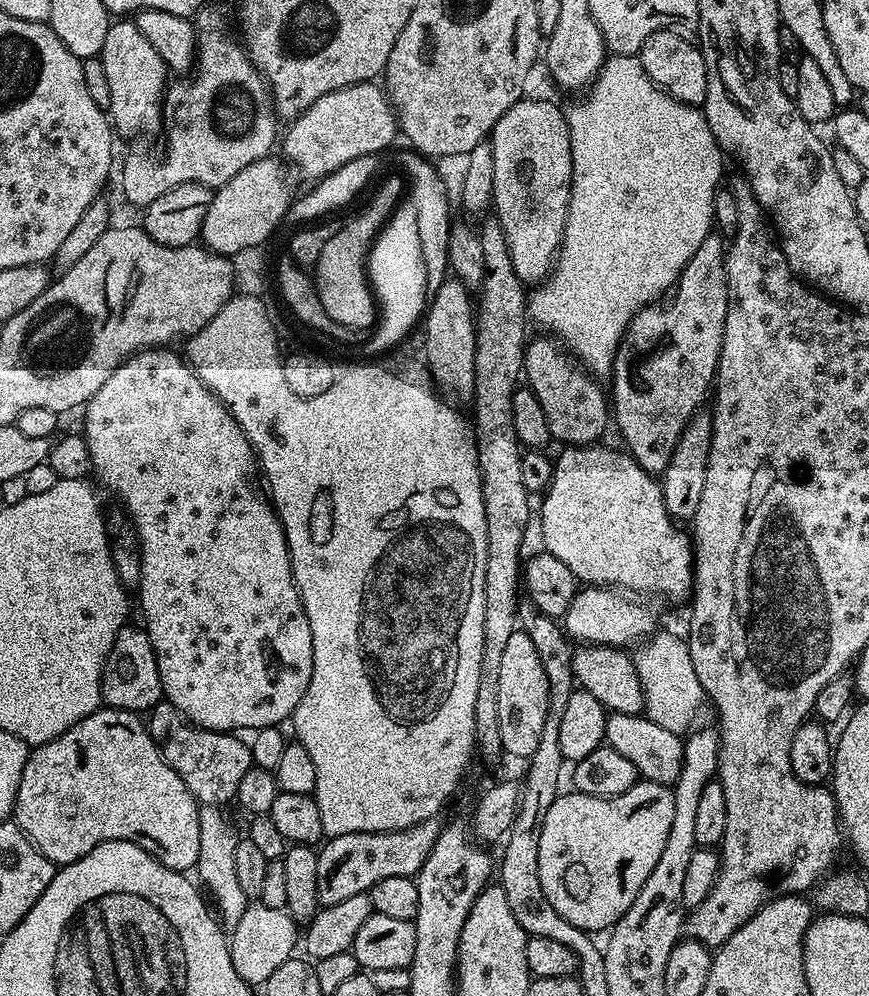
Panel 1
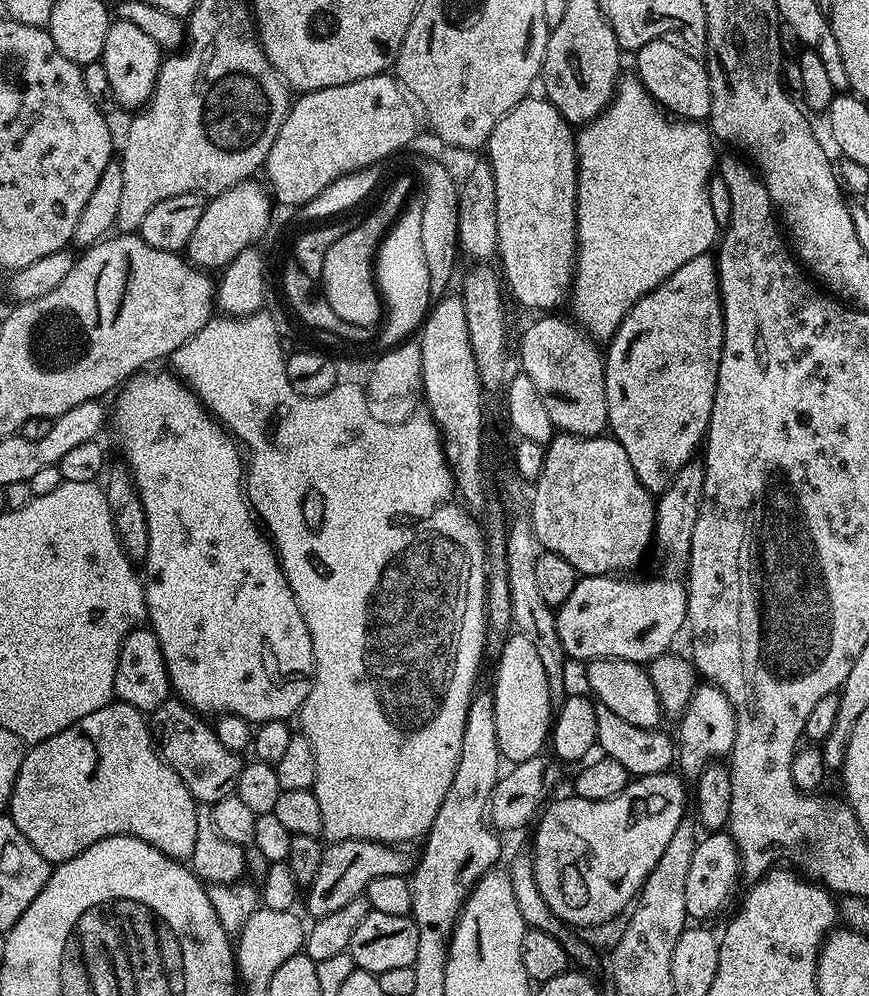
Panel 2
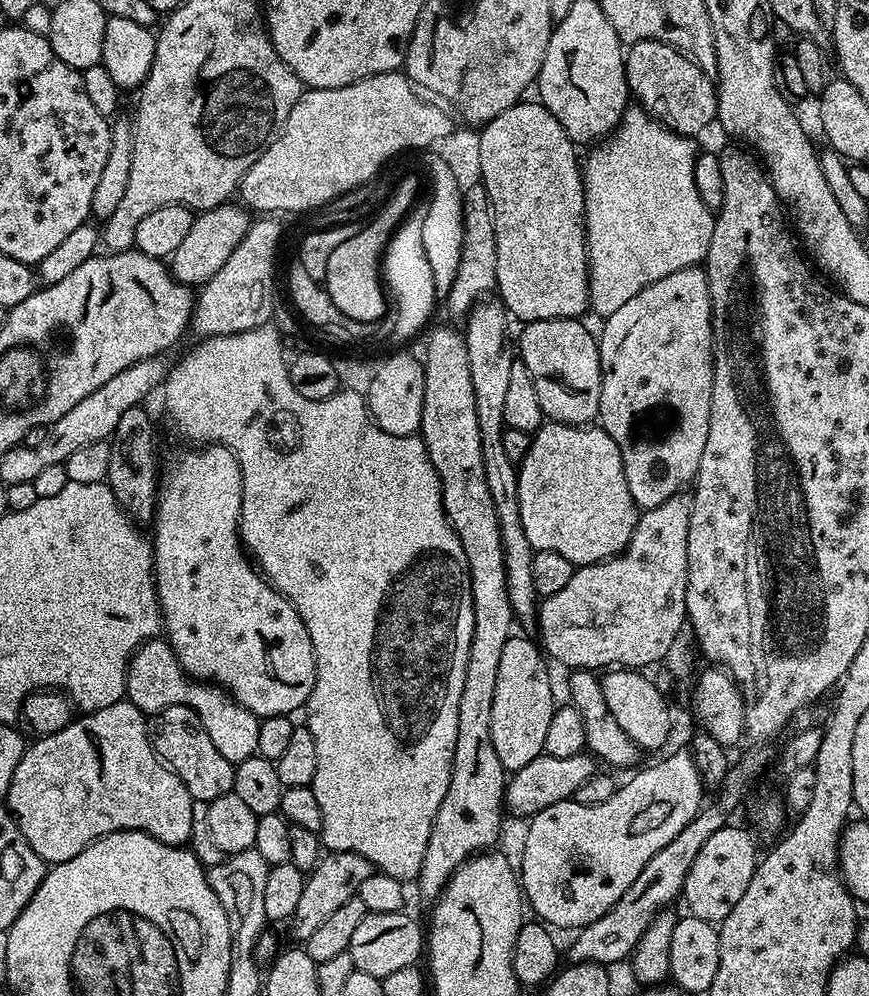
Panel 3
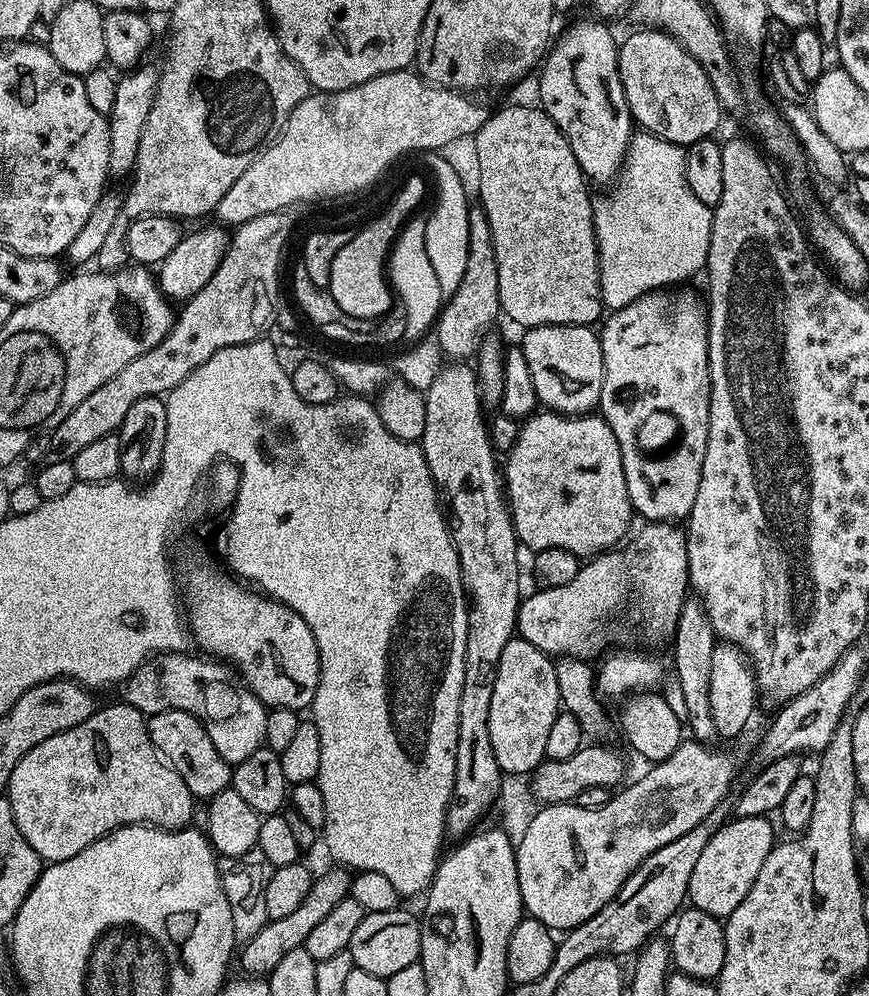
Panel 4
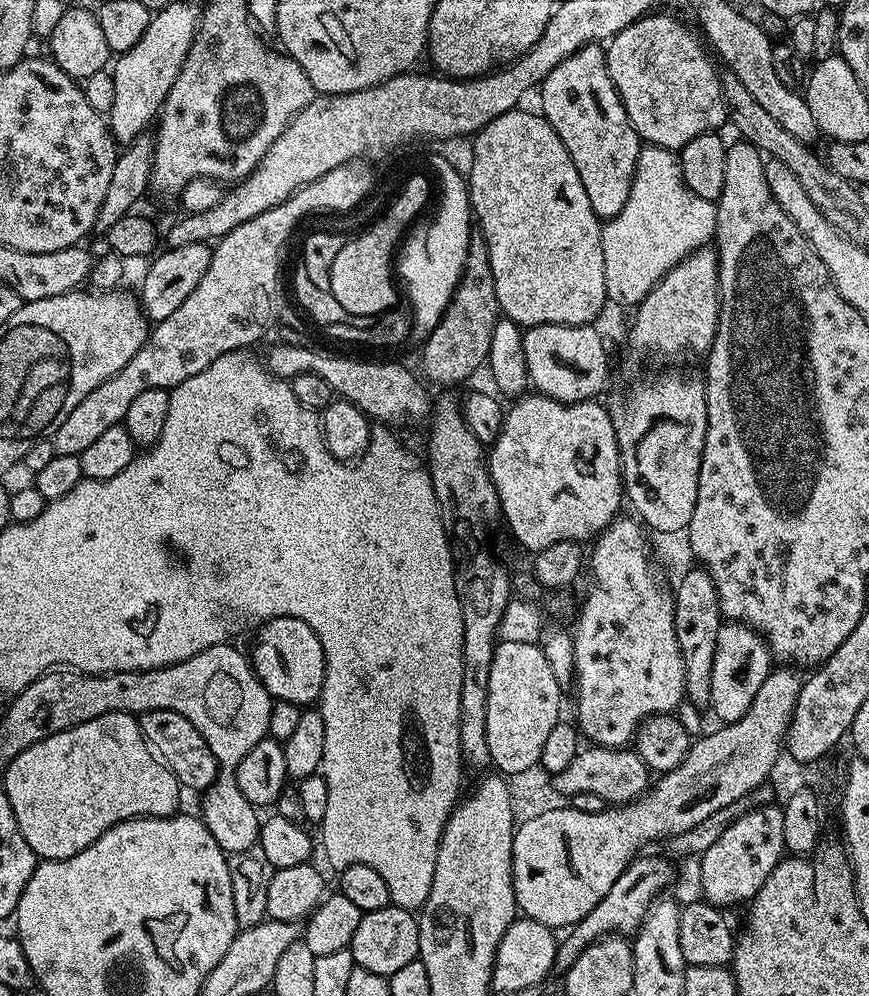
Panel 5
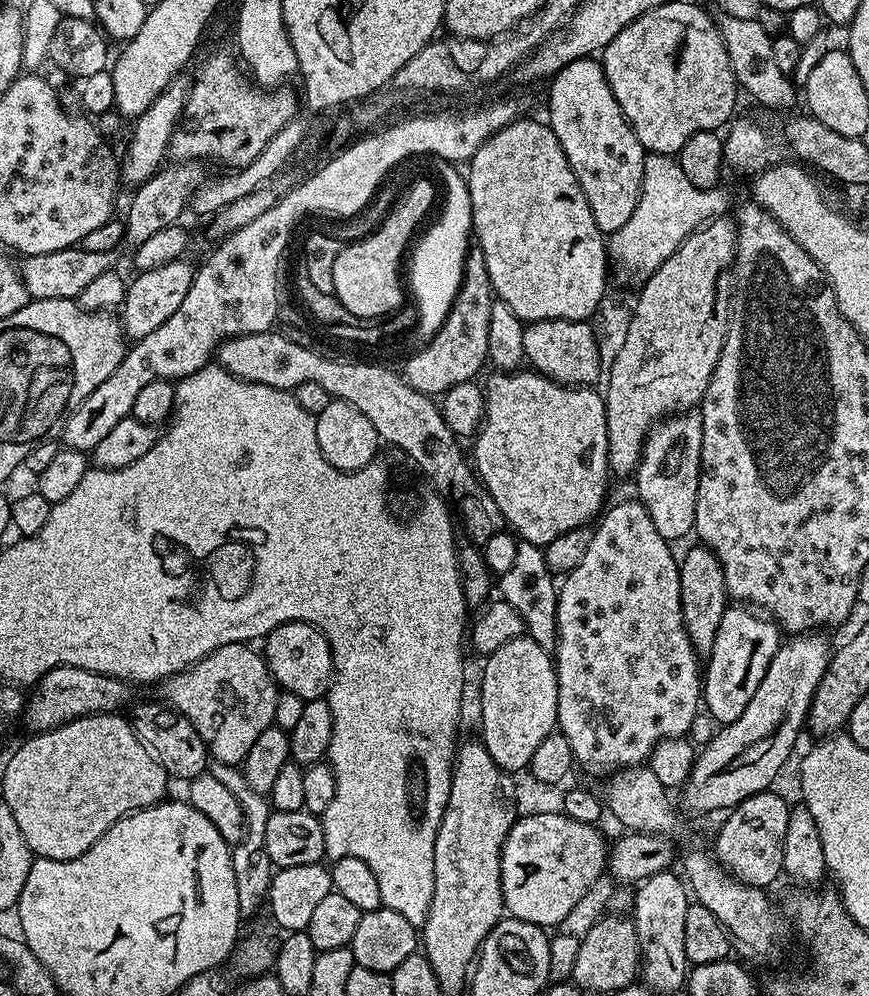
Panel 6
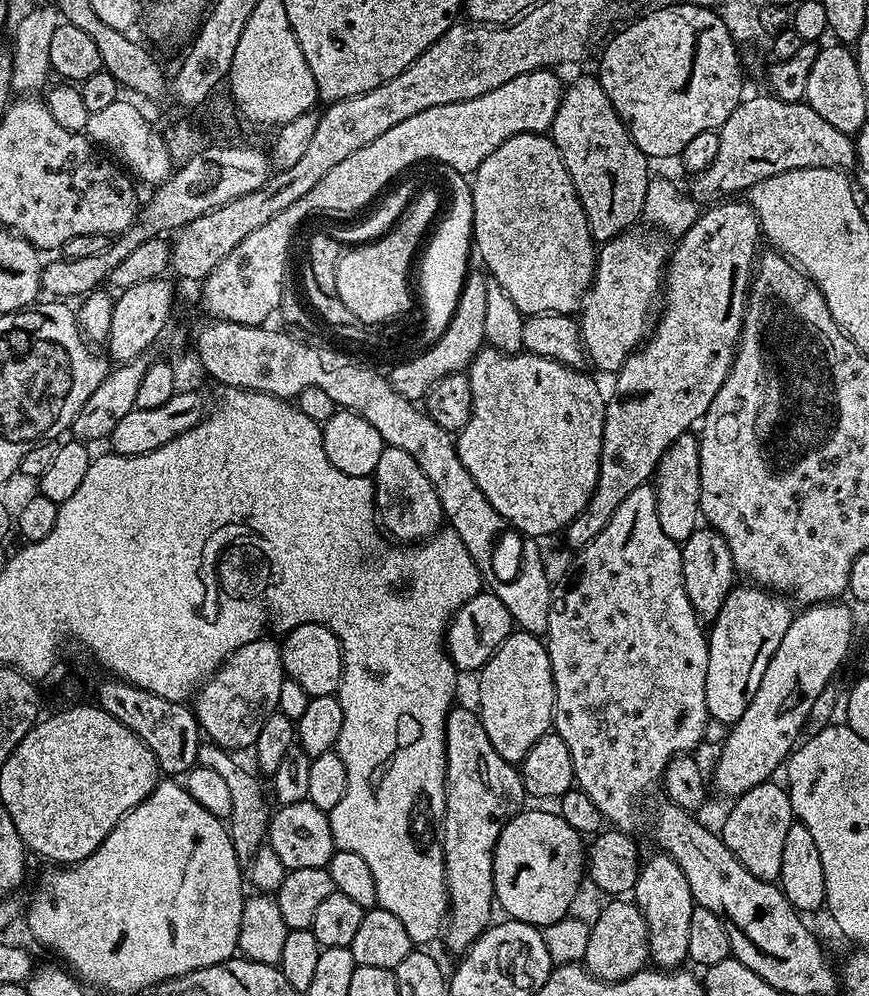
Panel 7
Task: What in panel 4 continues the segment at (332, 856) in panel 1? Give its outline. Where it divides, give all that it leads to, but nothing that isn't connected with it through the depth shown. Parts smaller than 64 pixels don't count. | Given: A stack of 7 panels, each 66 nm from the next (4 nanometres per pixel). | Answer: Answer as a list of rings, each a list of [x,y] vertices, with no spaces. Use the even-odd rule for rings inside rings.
[[[332,866],[329,872],[324,872],[321,876],[319,873],[313,879],[306,898],[302,898],[302,906],[298,906],[298,910],[292,911],[286,918],[269,920],[258,934],[242,944],[240,964],[248,971],[245,973],[252,978],[267,977],[274,970],[274,966],[282,962],[283,956],[290,954],[290,950],[302,948],[310,930],[314,930],[314,926],[318,926],[318,922],[322,922],[322,918],[326,918],[326,914],[330,914],[330,910],[334,910],[338,902],[349,899],[352,877],[353,873],[343,866]]]

